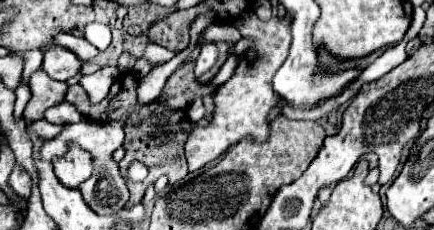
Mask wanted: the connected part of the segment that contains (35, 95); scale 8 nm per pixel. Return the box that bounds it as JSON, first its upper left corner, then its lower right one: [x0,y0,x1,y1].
[24,70,68,122]

